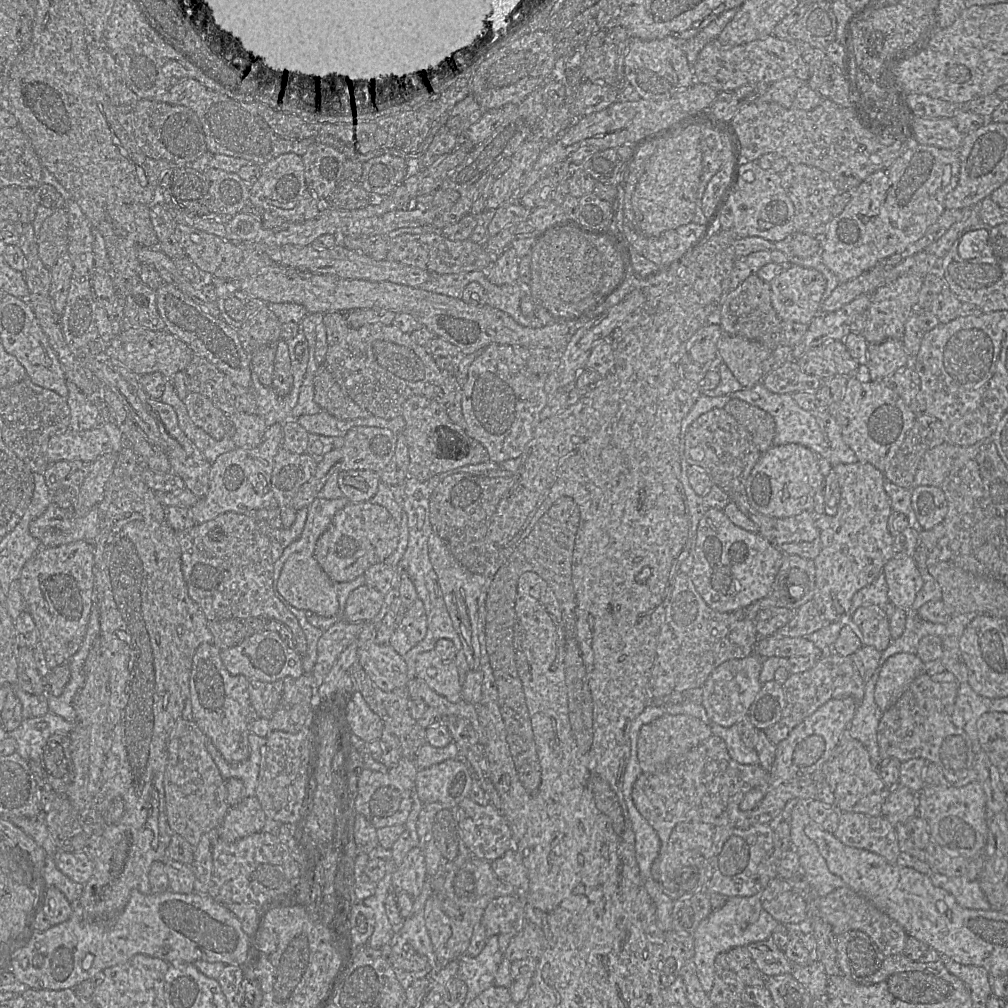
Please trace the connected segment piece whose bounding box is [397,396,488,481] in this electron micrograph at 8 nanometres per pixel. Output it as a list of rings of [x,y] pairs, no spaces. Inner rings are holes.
[[[426,396],[409,399],[401,417],[404,419],[404,431],[397,435],[403,435],[407,442],[410,477],[428,481],[443,473],[488,462],[484,447],[466,433],[457,430],[443,408],[433,399]]]

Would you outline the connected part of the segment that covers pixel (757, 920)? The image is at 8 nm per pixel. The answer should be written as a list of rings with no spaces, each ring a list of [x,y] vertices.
[[[742,895],[726,896],[726,901],[718,907],[712,907],[709,913],[703,917],[693,929],[695,939],[694,964],[696,975],[710,995],[717,981],[716,960],[734,947],[748,947],[752,943],[770,938],[779,924],[762,906],[759,896]]]

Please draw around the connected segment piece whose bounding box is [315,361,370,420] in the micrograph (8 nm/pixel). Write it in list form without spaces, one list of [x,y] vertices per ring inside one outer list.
[[[320,361],[315,376],[315,392],[320,410],[336,419],[357,420],[370,416],[370,413],[352,399],[322,368]]]

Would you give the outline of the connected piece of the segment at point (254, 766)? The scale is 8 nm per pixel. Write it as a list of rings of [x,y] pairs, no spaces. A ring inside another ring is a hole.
[[[248,730],[248,756],[240,763],[227,759],[214,743],[208,740],[208,749],[225,780],[237,781],[241,797],[256,795],[260,773],[260,757],[267,736]]]

